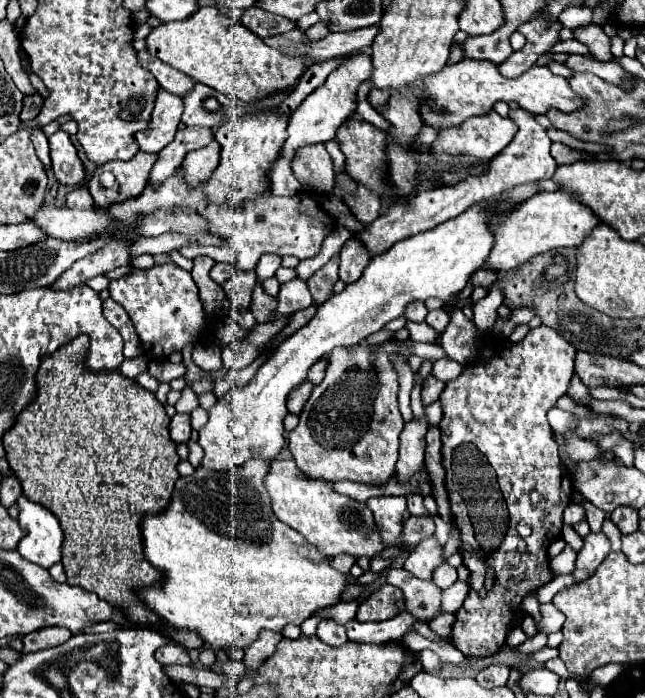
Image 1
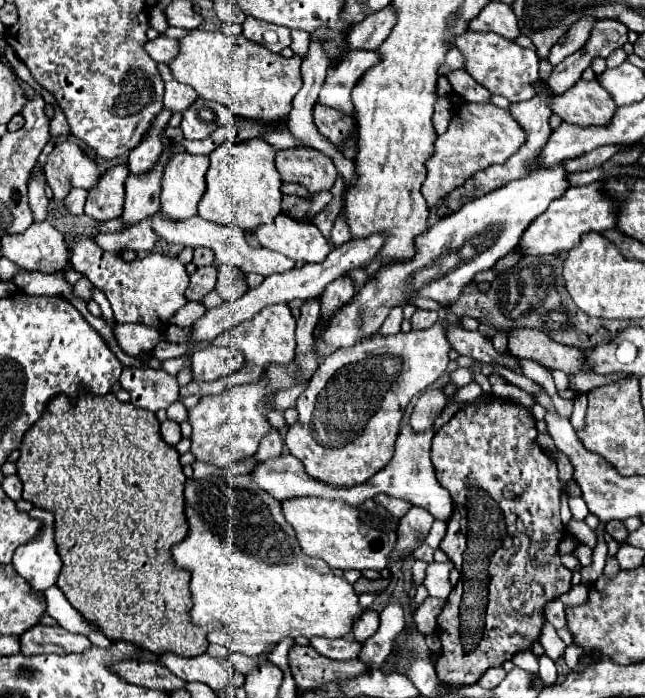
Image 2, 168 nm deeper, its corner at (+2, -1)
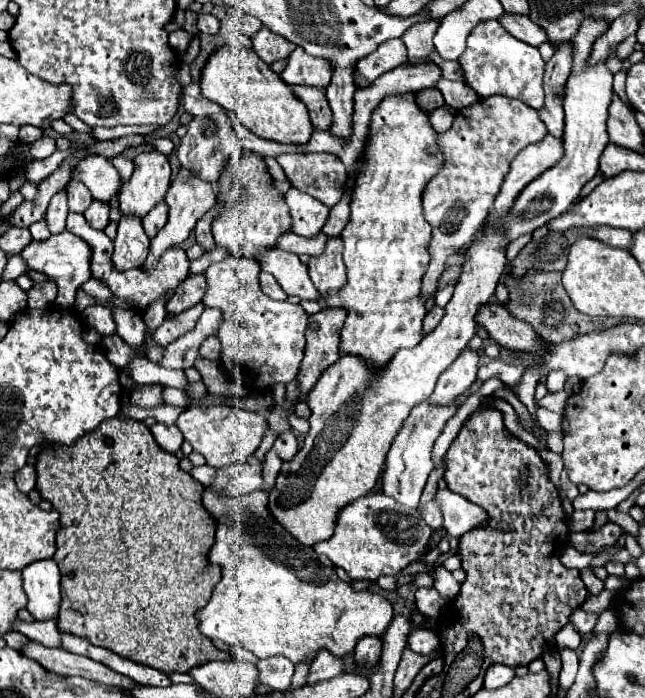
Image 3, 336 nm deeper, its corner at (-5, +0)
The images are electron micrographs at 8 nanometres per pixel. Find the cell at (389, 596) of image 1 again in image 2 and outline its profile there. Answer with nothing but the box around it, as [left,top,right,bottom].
[353,610,379,644]

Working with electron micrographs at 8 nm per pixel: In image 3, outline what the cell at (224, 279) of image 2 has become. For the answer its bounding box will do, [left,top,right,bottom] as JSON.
[202,257,308,389]

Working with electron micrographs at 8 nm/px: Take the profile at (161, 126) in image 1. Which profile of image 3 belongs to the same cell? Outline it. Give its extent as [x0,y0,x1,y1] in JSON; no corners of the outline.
[120,151,170,217]

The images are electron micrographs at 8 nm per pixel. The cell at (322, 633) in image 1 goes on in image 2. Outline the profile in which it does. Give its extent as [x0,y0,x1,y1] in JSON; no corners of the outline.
[311,638,361,660]

